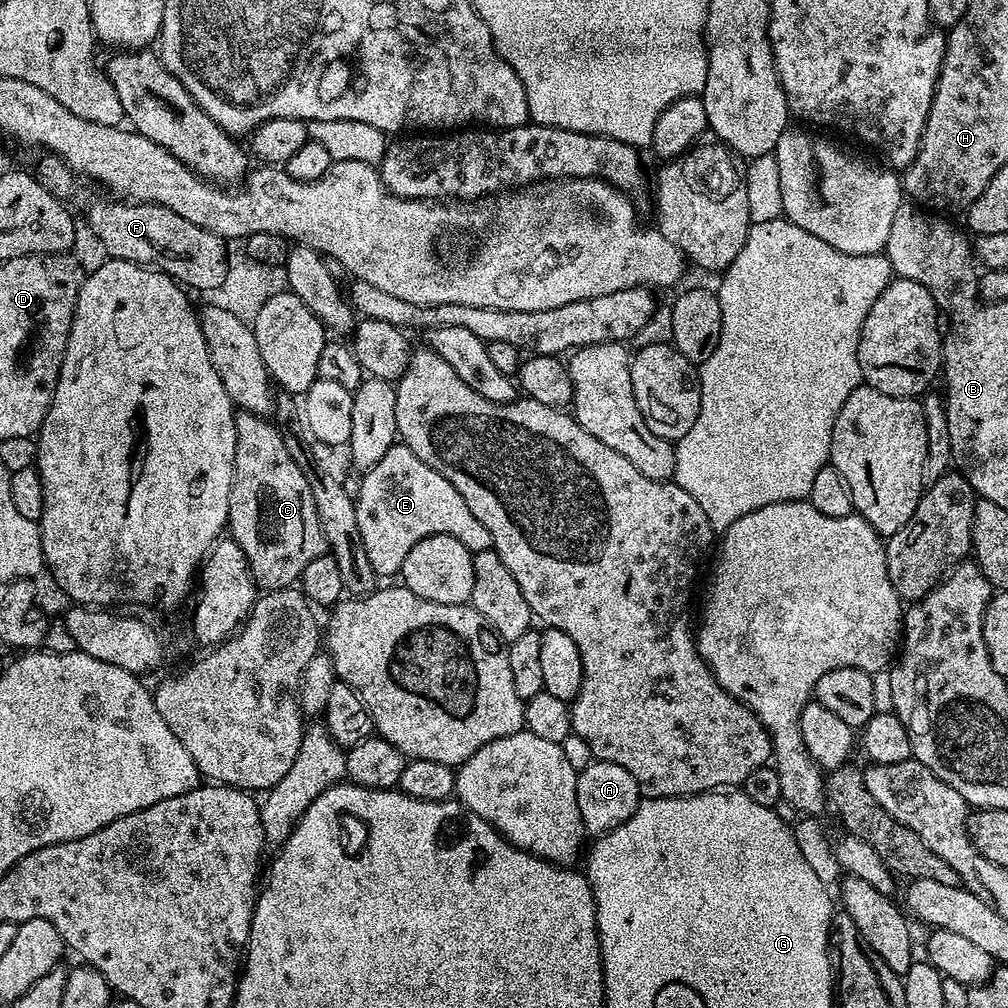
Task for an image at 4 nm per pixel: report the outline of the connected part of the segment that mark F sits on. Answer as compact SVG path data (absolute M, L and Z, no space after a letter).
M108 198L112 200L96 200L88 208L88 224L92 227L92 232L96 235L96 240L102 247L108 251L109 257L117 260L125 260L126 262L134 262L135 264L143 264L151 266L179 282L181 285L187 286L189 289L197 288L197 293L203 294L208 290L222 285L222 280L226 276L228 262L228 248L225 240L221 236L210 234L210 230L202 230L202 226L194 226L194 222L186 222L186 218L182 218L182 214L174 214L174 210L170 210L166 206L158 206L157 204L141 204L139 202L121 202L116 198Z

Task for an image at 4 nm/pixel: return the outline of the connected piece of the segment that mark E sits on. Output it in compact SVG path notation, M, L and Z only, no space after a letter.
M403 442L393 444L374 467L361 476L364 477L360 480L360 493L354 496L358 530L362 530L362 546L366 546L366 558L370 558L377 577L395 577L402 562L406 562L406 554L410 554L422 538L453 536L474 554L491 549L490 530L470 514L470 506L466 506L462 494Z

